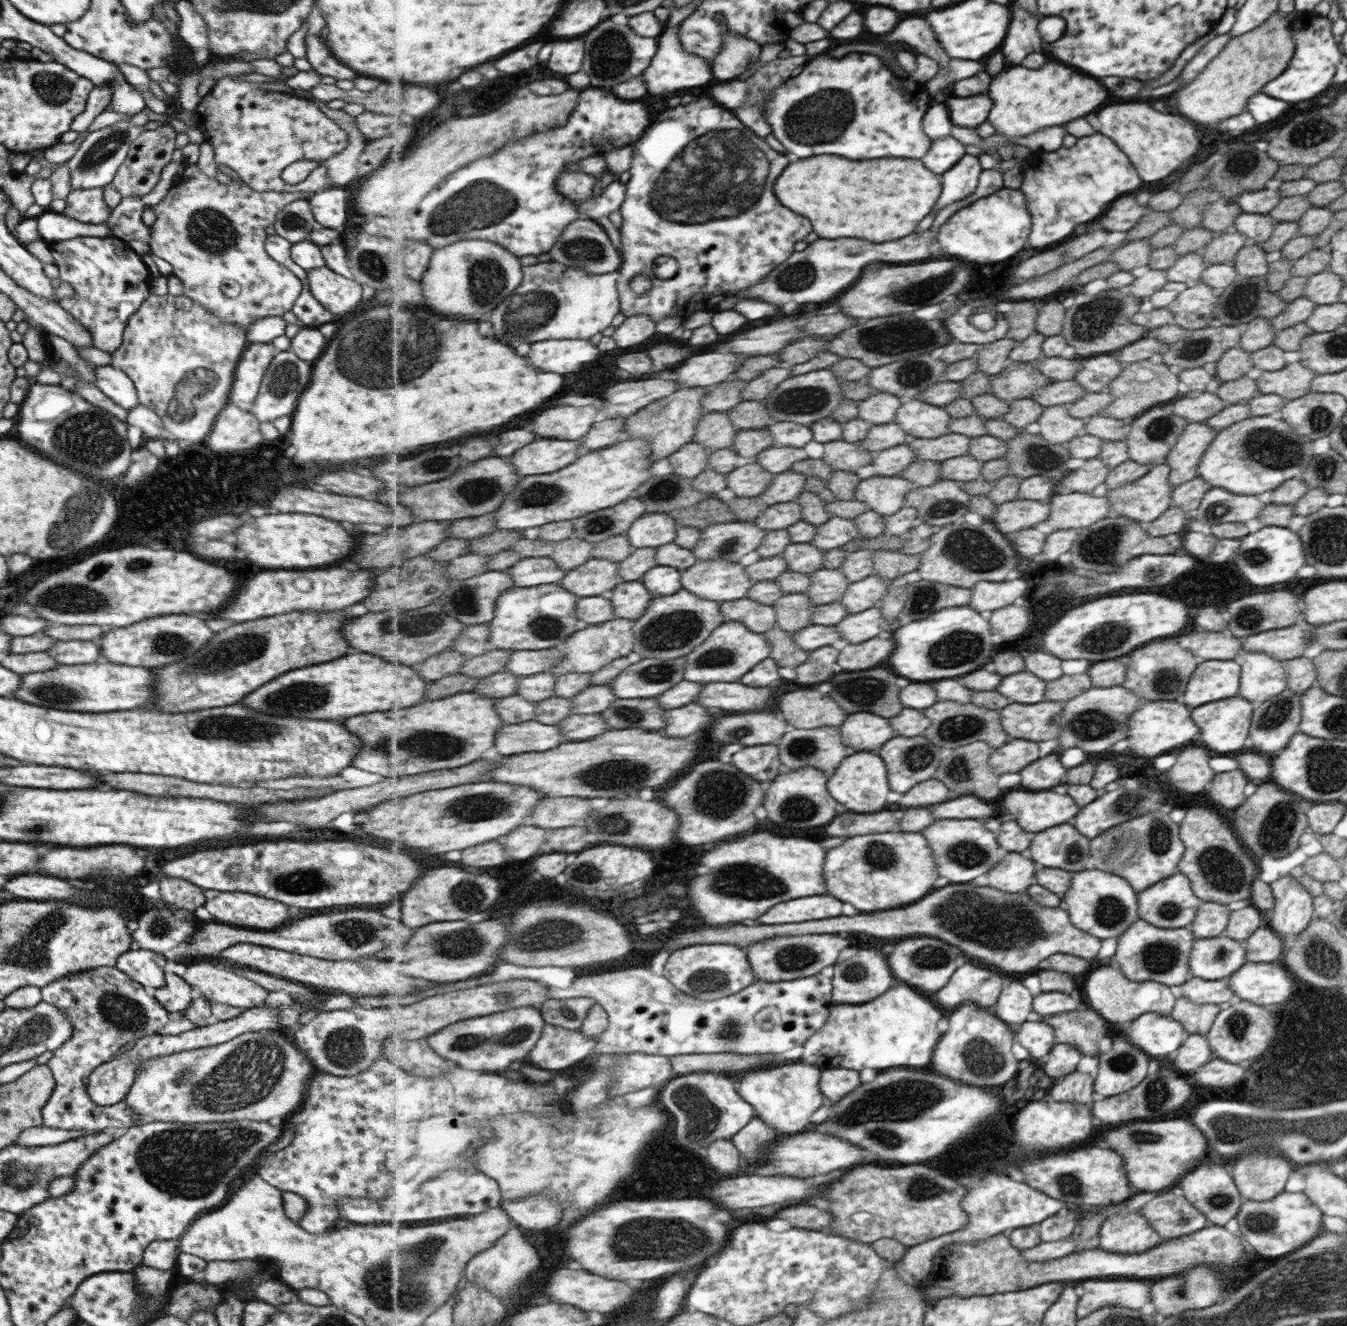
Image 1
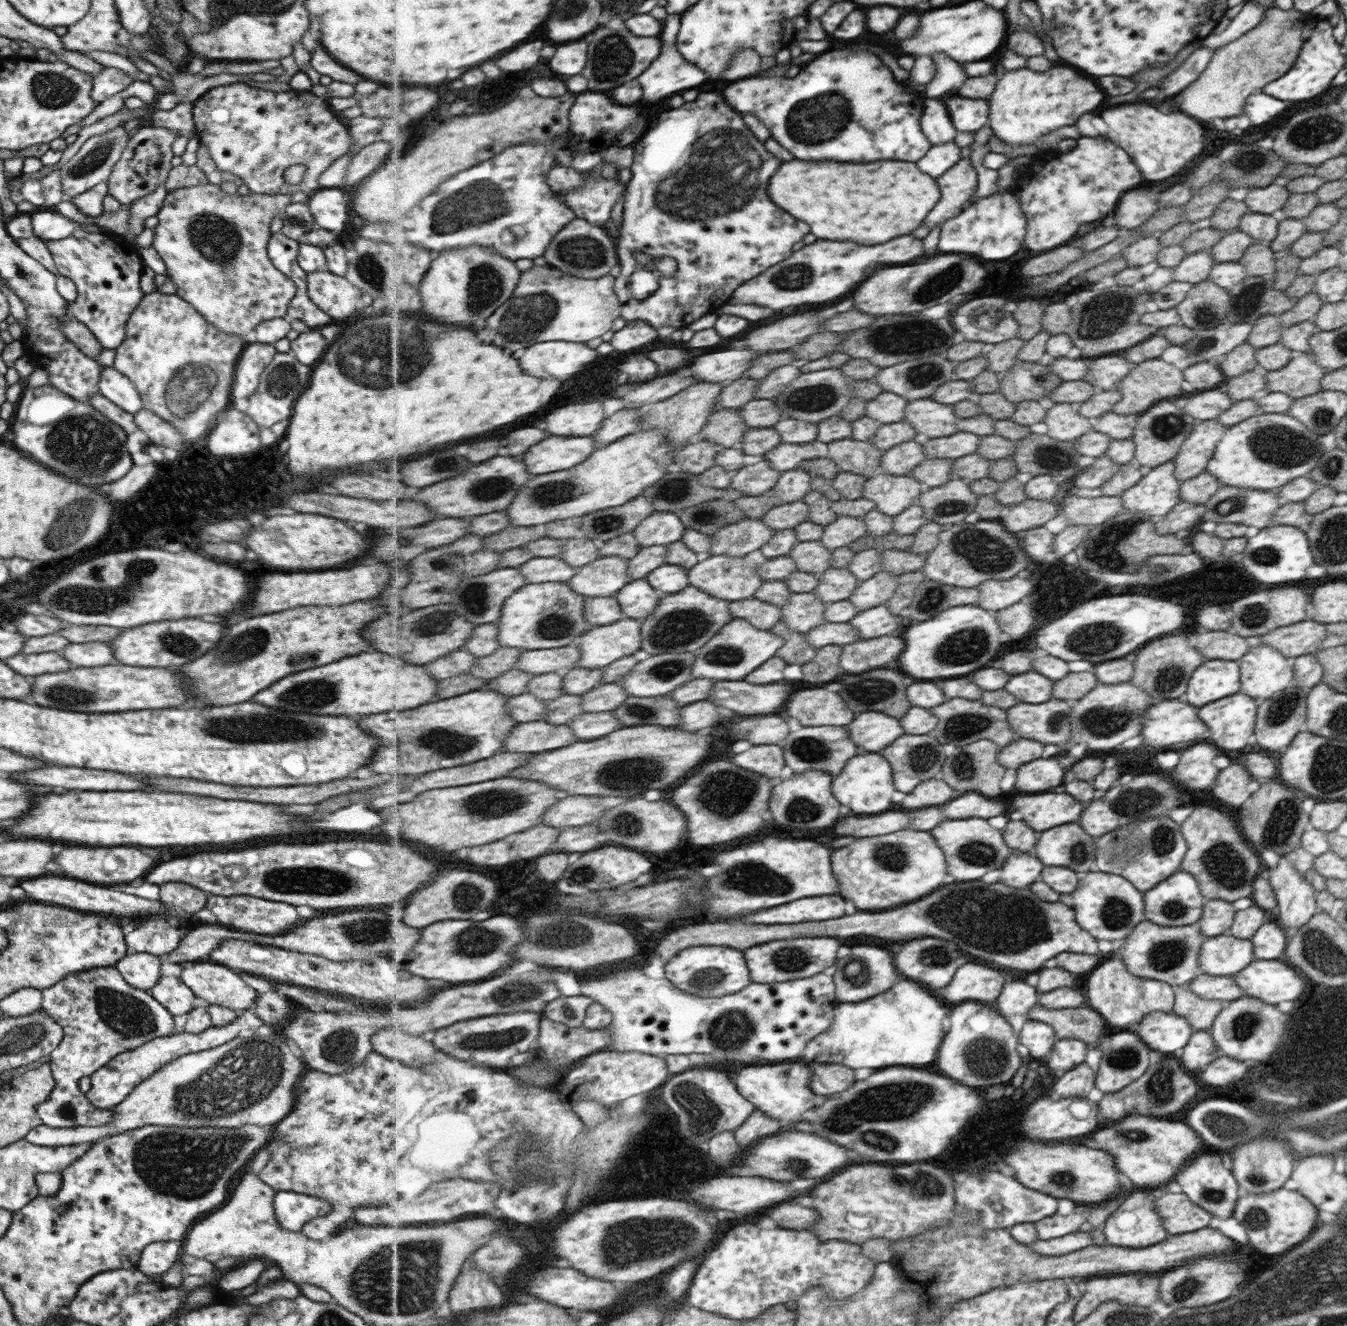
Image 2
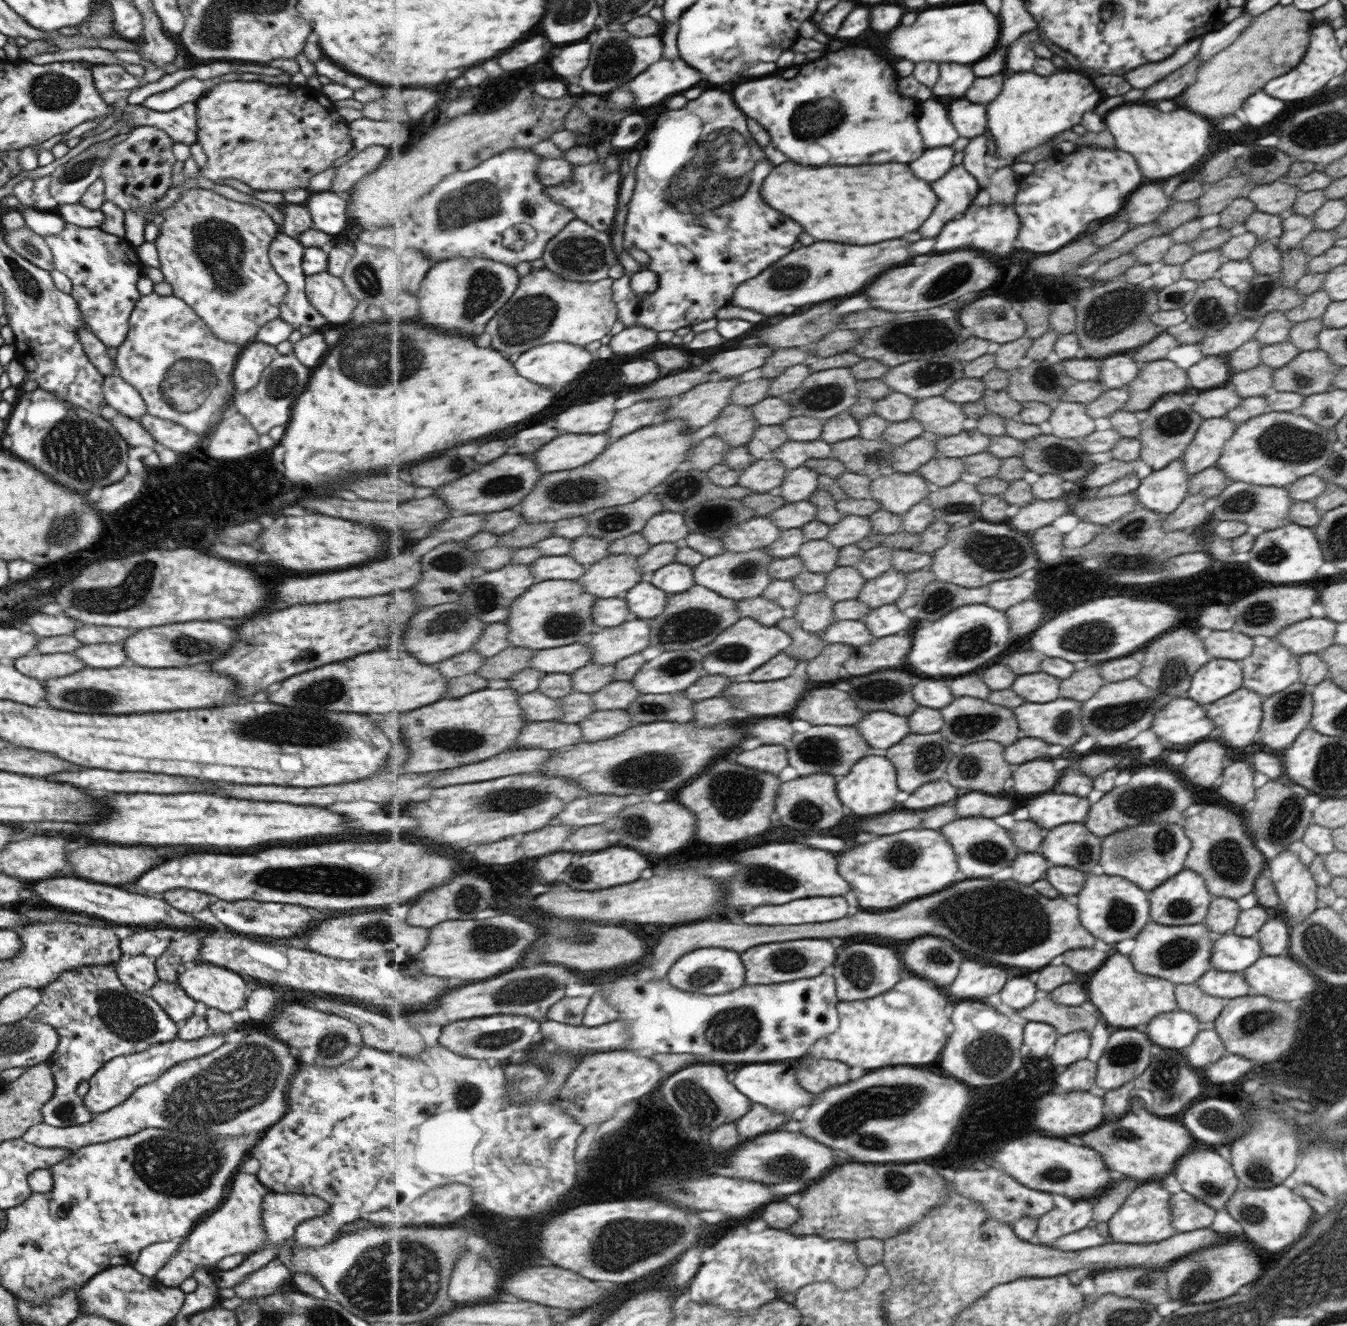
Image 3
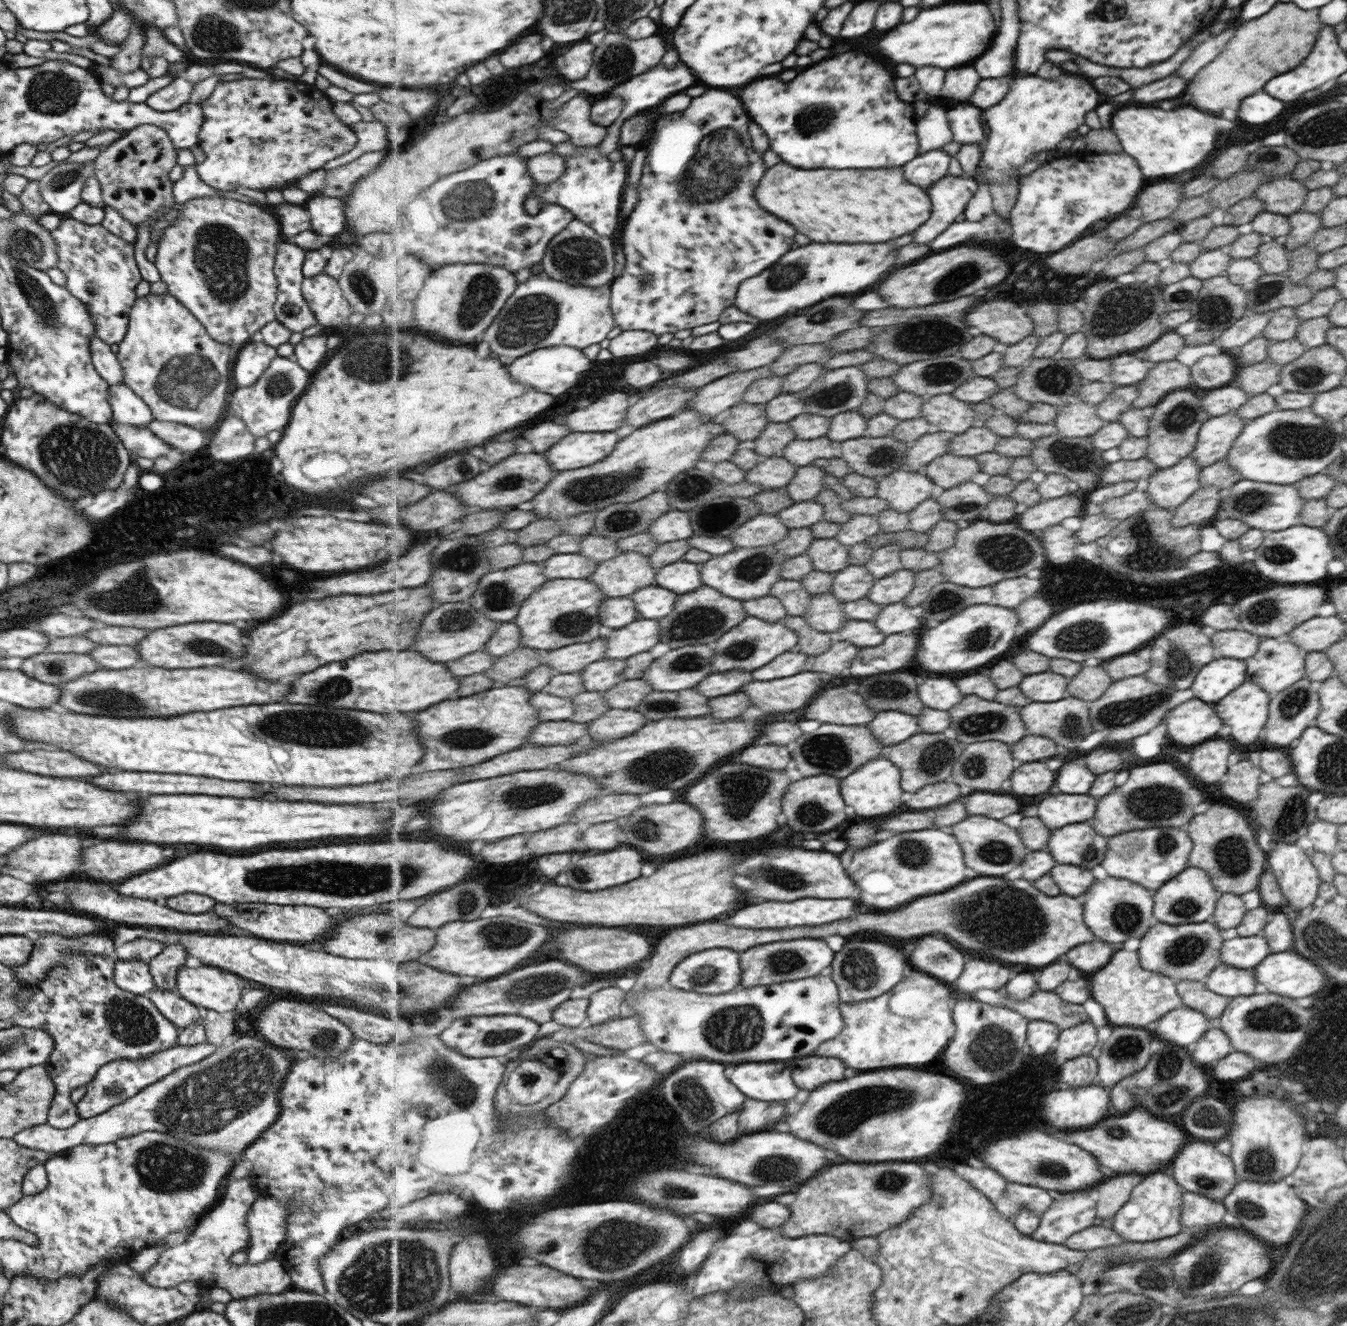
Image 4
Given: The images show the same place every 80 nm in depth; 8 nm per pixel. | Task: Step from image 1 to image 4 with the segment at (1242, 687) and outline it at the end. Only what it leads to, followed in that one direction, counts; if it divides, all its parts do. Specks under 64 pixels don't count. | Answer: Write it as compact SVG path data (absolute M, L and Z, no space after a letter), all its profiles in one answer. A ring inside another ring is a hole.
M1260 637L1255 654L1242 660L1246 680L1261 686L1271 695L1278 693L1302 678L1306 654L1283 638Z

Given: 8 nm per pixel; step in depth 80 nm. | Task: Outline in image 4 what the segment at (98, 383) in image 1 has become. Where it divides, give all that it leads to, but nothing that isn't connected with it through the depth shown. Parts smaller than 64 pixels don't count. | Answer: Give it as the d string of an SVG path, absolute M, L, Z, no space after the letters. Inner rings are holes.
M127 385L108 386L106 391L113 421L146 428L146 424L153 419L149 407Z

